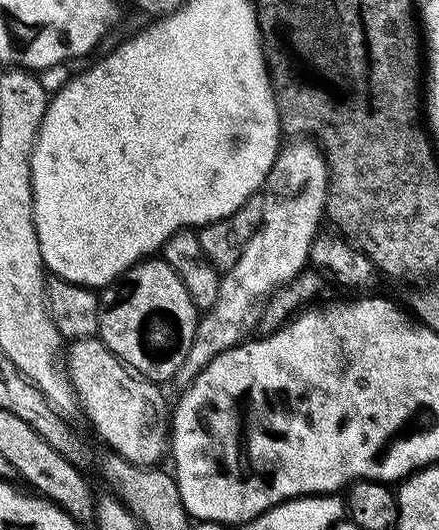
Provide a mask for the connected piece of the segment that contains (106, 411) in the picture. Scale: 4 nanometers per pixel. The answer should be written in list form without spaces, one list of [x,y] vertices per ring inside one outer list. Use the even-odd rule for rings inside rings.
[[[98,337],[74,340],[66,348],[65,366],[78,406],[114,454],[139,467],[164,462],[169,451],[169,415],[163,412],[160,384],[134,374]]]

